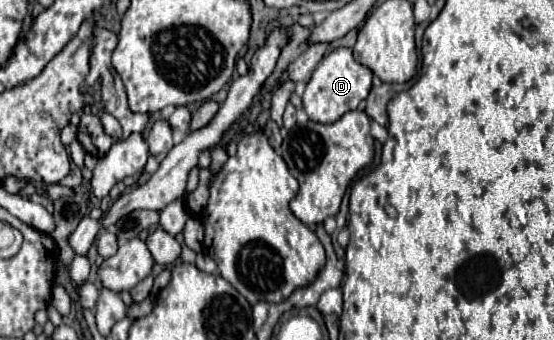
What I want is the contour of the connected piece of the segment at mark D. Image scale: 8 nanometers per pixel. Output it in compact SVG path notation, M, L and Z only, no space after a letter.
M340 47L328 53L320 65L314 69L310 81L306 83L306 91L302 95L304 111L312 121L318 123L334 123L338 121L346 111L352 111L364 101L372 87L372 71L368 67L362 67L354 61L352 49Z

